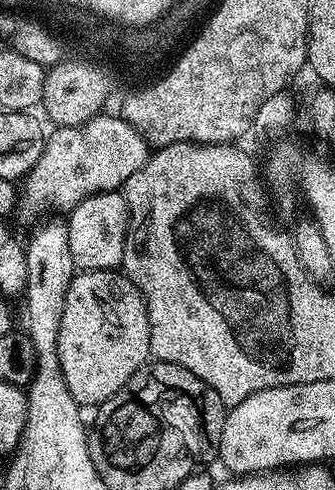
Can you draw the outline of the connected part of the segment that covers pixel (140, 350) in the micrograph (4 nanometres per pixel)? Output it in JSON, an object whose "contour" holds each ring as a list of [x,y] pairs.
{"contour":[[[105,270],[76,271],[73,282],[69,286],[69,294],[65,294],[65,310],[61,314],[61,330],[57,334],[57,354],[61,358],[61,374],[65,374],[65,386],[69,386],[69,394],[73,394],[73,398],[80,406],[87,406],[87,404],[98,406],[109,398],[113,398],[113,394],[117,394],[117,390],[121,390],[121,386],[125,386],[125,382],[129,382],[129,378],[133,378],[133,374],[137,374],[139,367],[152,359],[151,347],[149,346],[147,304],[143,301],[143,295],[139,293],[137,286],[126,274],[119,270],[109,272]]]}

